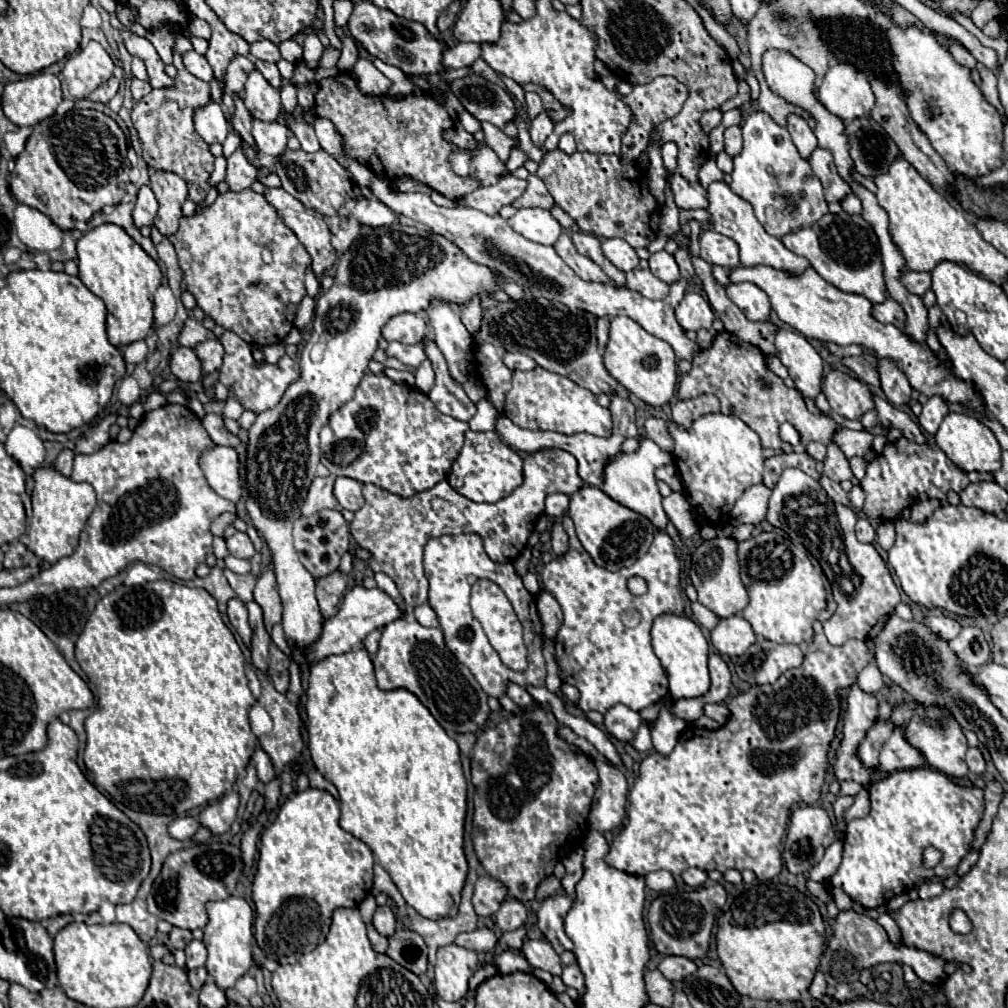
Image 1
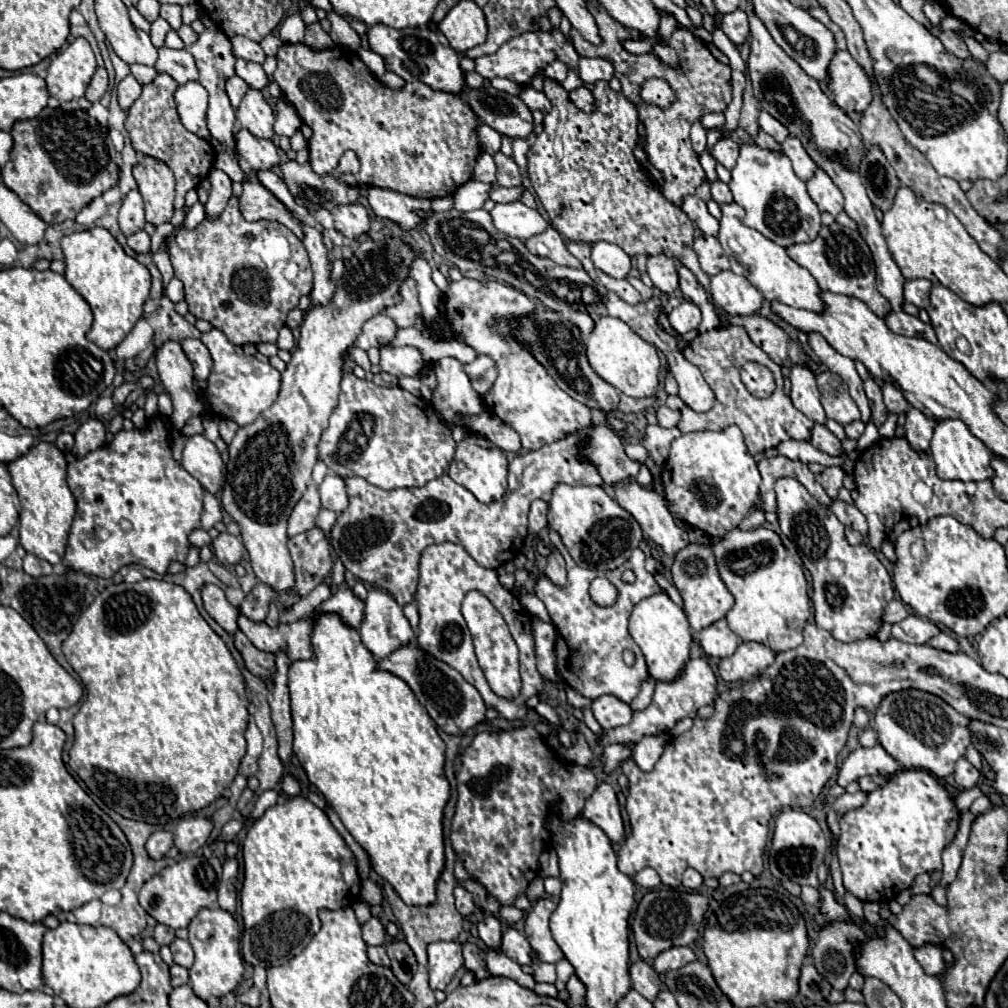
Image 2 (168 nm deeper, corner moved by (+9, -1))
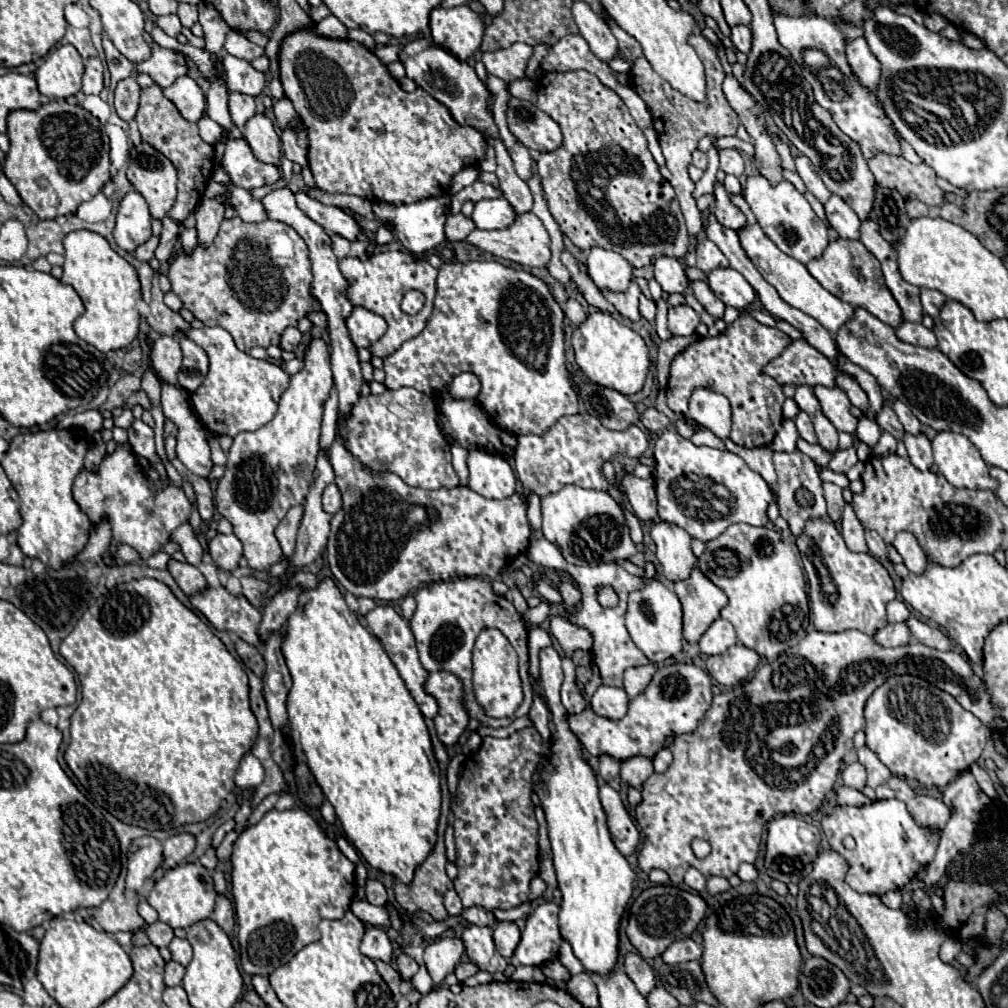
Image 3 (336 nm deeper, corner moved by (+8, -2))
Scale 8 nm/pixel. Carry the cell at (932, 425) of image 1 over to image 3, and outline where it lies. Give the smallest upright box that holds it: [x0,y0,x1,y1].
[904,432,934,470]

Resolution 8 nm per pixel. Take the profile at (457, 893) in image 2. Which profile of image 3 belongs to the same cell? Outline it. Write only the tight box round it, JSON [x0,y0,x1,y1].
[444,888,464,916]

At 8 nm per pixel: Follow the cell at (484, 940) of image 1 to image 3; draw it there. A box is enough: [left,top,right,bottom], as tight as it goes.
[456,962,480,982]

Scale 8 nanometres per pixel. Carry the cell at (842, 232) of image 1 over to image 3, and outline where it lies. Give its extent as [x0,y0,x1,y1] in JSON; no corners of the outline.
[806,238,902,328]

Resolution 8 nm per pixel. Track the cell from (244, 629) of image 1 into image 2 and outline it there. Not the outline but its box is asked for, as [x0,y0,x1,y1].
[201,583,239,633]

